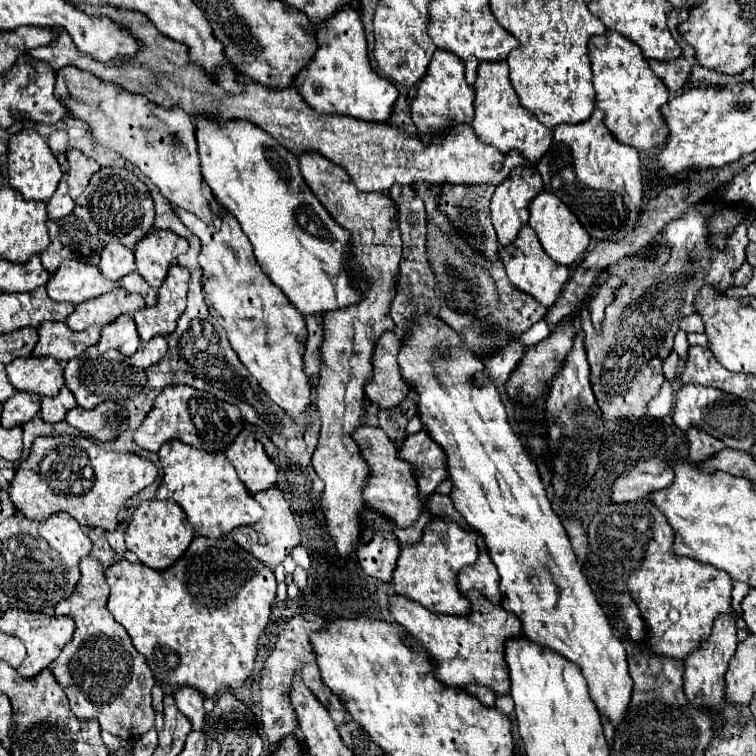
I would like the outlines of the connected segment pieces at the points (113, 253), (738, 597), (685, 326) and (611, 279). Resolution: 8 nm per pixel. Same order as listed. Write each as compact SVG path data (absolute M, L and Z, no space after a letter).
M110 242L106 244L106 248L100 254L100 264L98 268L102 270L102 274L112 280L118 282L122 276L130 274L136 270L134 264L134 252L118 242Z
M733 580L732 608L736 611L739 617L741 617L742 614L742 609L740 607L741 601L750 589L751 588L747 584Z
M692 314L692 316L686 316L682 322L680 322L680 330L684 332L704 332L704 324L702 324L702 318L700 314Z
M608 276L608 280L604 284L600 284L598 288L594 288L594 292L590 294L588 300L588 310L590 310L590 318L592 318L592 326L594 330L602 332L602 320L604 320L604 310L608 304L614 302L614 294L616 290L624 284L624 280L620 276Z

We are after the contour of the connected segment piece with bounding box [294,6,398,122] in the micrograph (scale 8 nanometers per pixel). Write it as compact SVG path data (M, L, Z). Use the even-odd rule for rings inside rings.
M350 6L342 8L320 24L316 36L318 52L294 82L310 108L320 114L346 114L370 122L388 122L398 100L398 90L390 80L372 72L360 16Z

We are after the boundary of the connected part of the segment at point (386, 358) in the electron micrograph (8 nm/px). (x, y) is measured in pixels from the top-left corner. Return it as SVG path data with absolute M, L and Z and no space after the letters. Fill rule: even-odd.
M384 332L378 338L372 354L372 380L366 382L364 392L370 402L380 408L396 408L410 392L410 386L402 380L396 362L400 340L394 332Z

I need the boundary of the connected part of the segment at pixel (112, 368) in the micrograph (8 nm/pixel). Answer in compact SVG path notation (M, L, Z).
M96 346L88 348L82 356L74 358L74 360L70 360L66 364L66 368L64 368L64 380L66 380L66 388L78 400L78 406L82 406L86 410L92 410L94 406L98 406L104 400L112 400L116 404L126 404L128 400L136 398L144 390L144 386L146 386L146 374L144 374L144 370L134 368L130 364L130 360L126 356L122 356L118 350L100 354L96 350Z

